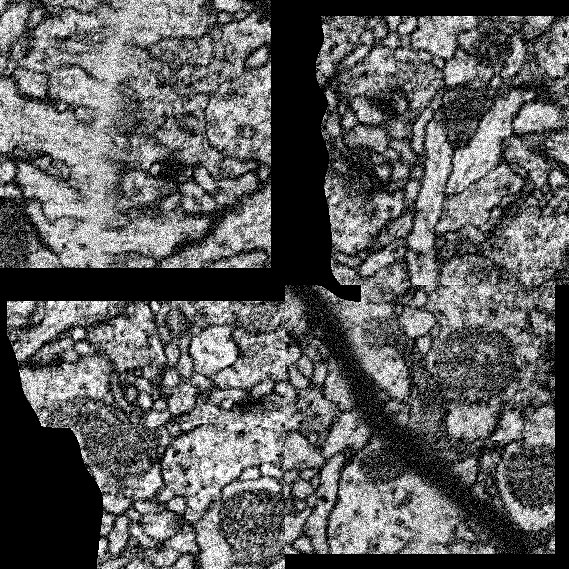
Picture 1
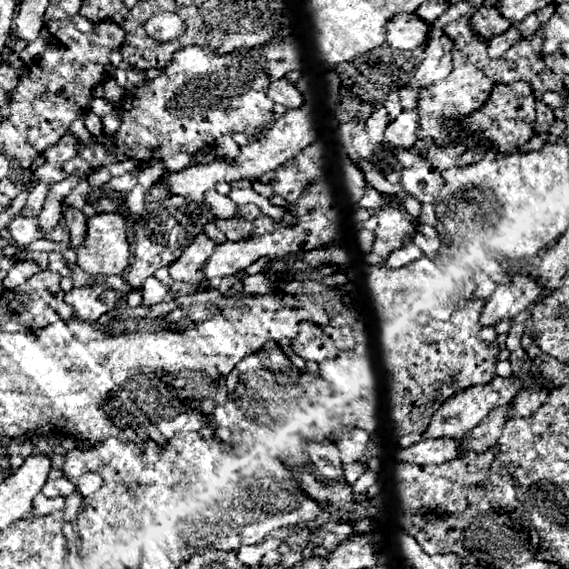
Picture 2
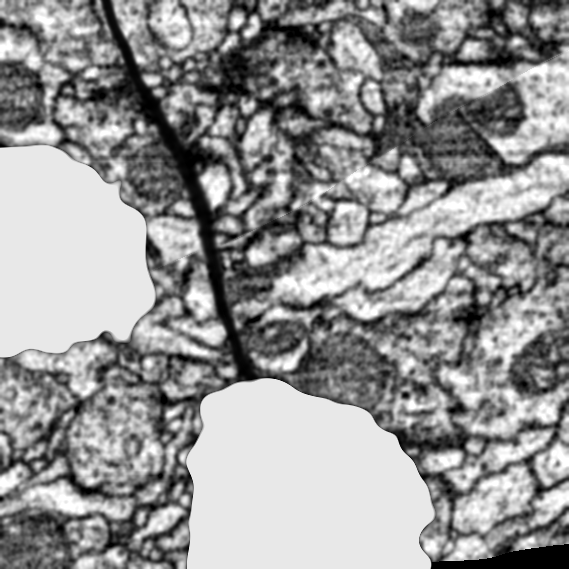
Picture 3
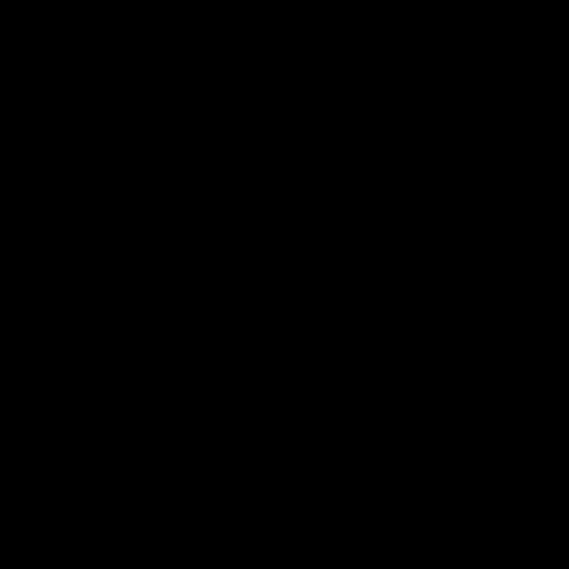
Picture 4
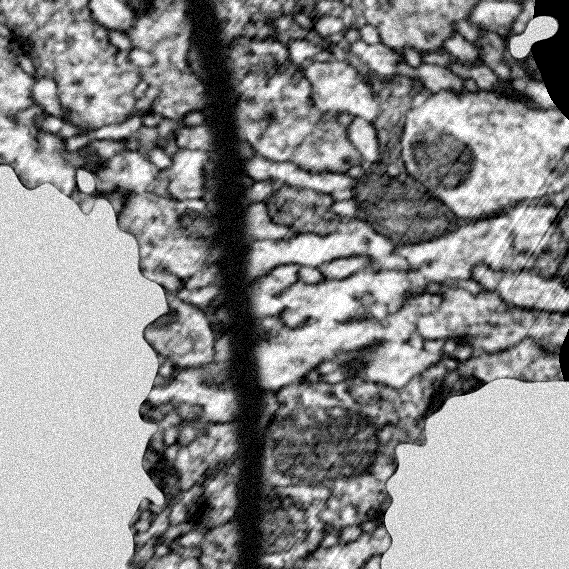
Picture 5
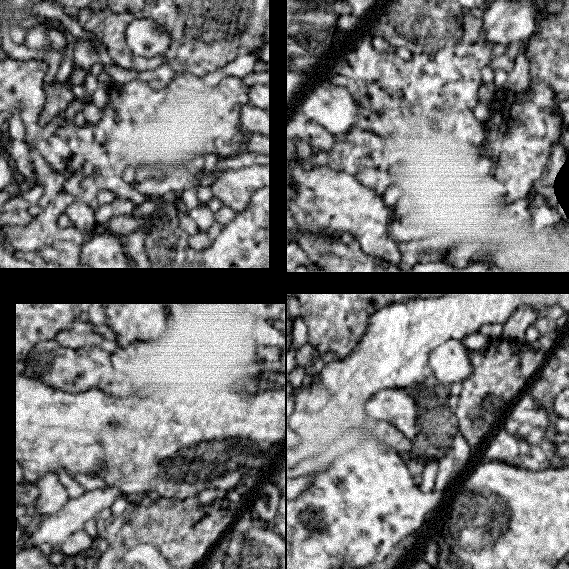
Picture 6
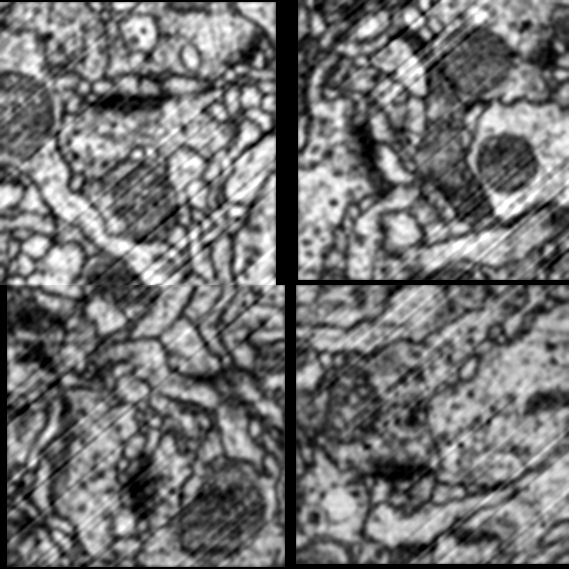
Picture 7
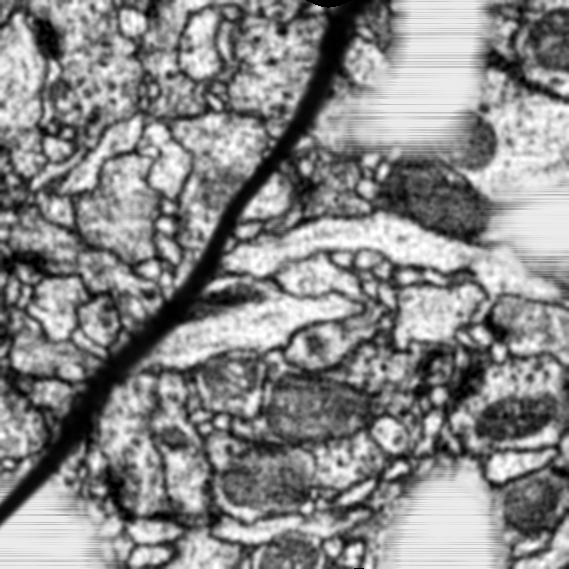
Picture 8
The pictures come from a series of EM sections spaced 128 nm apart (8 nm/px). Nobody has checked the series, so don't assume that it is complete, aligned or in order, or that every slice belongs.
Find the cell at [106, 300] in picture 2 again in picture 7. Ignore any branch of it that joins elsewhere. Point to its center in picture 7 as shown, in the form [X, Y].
[109, 319]

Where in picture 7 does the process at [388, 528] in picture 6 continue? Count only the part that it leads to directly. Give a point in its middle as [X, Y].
[333, 173]

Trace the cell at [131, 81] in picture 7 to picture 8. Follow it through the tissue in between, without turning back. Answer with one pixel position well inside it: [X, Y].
[103, 71]

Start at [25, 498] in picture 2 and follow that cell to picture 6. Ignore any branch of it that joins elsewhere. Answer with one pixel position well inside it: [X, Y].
[59, 527]

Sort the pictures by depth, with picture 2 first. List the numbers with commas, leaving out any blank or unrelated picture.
2, 6, 1, 7, 3, 5, 8

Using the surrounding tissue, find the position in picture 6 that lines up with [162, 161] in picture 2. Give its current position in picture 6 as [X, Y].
[136, 164]

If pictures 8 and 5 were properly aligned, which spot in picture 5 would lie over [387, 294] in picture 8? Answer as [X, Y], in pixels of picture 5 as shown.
[351, 309]

